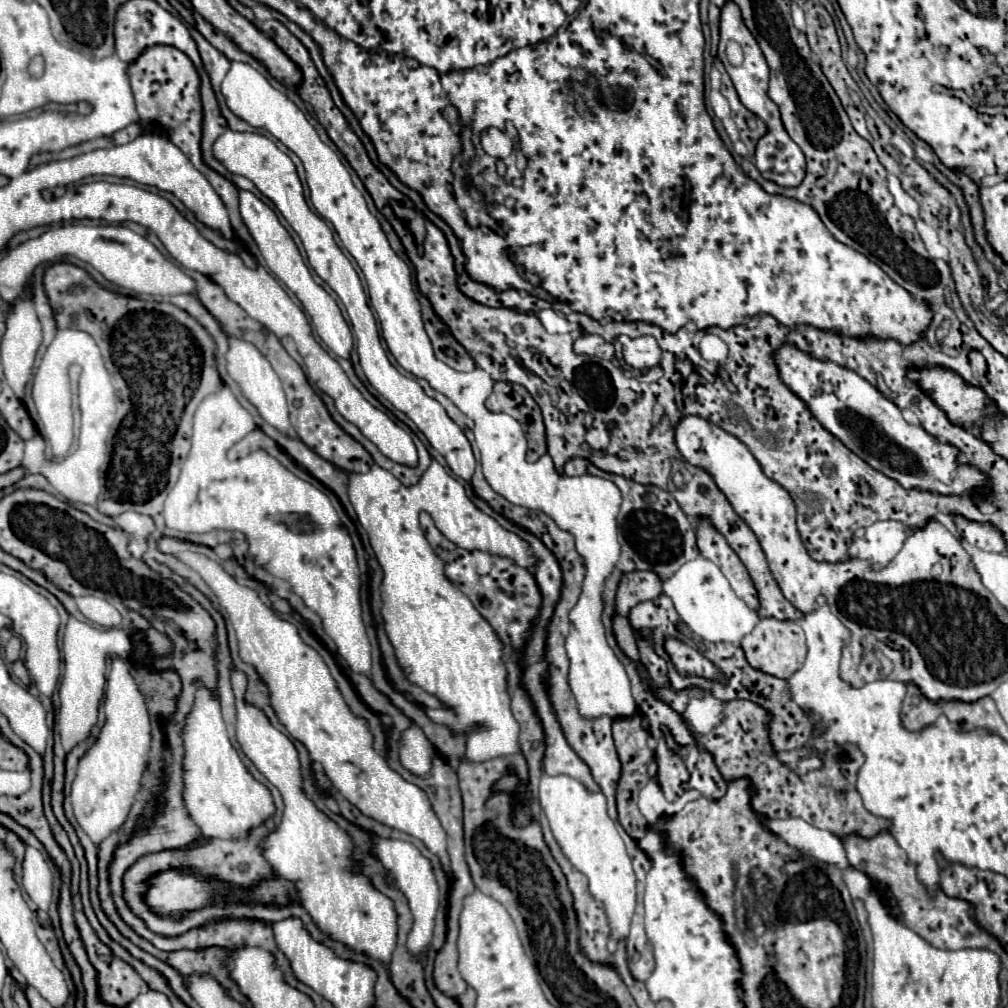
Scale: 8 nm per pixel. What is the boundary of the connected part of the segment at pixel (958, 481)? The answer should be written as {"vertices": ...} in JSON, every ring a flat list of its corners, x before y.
{"vertices":[[784,345,776,351,776,365,782,381,808,403,810,411,832,435,902,487,918,487,942,495,970,495,974,487,984,487,984,473,970,465,958,465,956,447,940,443,920,425,906,423,902,411,852,369,814,359,800,353,794,345]]}

